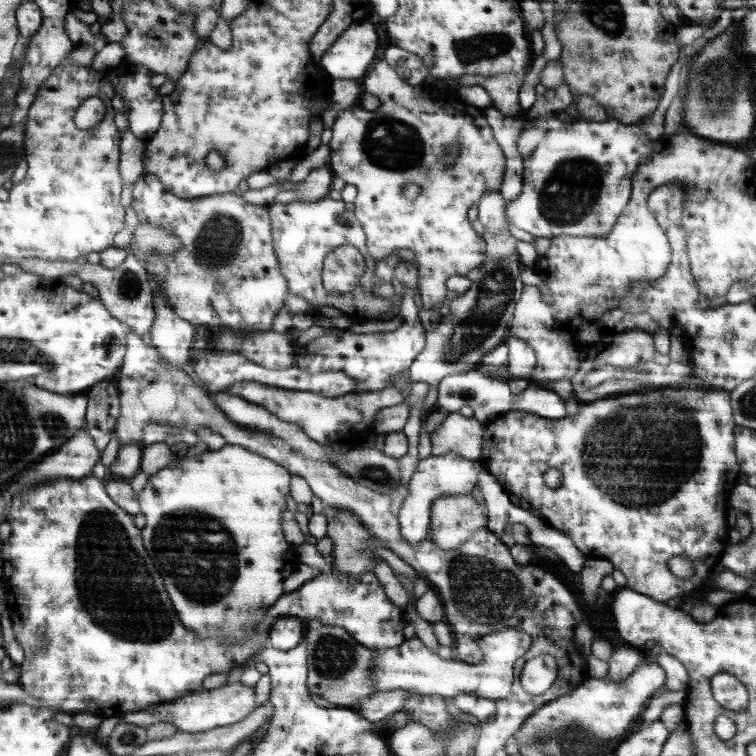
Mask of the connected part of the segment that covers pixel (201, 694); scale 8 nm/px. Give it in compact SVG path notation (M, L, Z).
M232 682L225 687L206 690L204 688L197 692L180 697L174 701L174 705L168 705L158 716L170 714L168 723L178 726L180 732L208 732L215 728L225 727L240 723L246 719L256 708L256 688L248 688L238 682Z

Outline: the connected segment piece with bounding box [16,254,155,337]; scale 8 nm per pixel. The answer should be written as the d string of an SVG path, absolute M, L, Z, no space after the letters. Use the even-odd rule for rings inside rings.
M132 254L123 260L123 263L115 269L103 267L86 261L78 264L77 261L62 262L62 260L42 260L42 258L28 258L16 262L26 272L36 273L46 278L63 277L66 274L74 274L82 279L84 283L93 284L99 291L98 298L104 300L108 312L113 317L123 322L126 328L132 329L140 337L146 334L154 323L154 286L147 276L147 271L142 268L140 261Z

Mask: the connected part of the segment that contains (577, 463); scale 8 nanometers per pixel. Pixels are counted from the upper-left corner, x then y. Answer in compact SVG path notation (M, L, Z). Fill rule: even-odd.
M682 384L672 390L658 390L658 392L644 392L644 394L624 394L616 398L596 400L592 404L582 404L580 412L570 414L560 420L548 420L540 418L536 414L524 412L524 410L512 410L498 419L484 425L482 455L479 458L484 471L491 474L502 485L502 488L513 498L520 496L526 502L532 504L531 508L538 510L542 519L549 527L566 534L577 550L580 550L587 559L604 558L613 564L613 568L620 570L628 583L626 588L644 593L657 601L667 602L674 596L683 596L682 592L690 592L702 588L716 565L721 563L724 551L732 549L732 504L729 503L733 488L737 486L741 468L738 464L738 456L735 453L734 428L738 424L734 422L730 394L722 388L704 388L702 384ZM549 468L556 468L563 474L563 481L558 488L546 486L544 473ZM672 556L684 556L690 562L694 562L694 573L691 578L677 578L668 568L668 560Z

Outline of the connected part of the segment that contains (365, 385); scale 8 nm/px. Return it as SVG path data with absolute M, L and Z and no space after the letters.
M403 292L400 304L402 325L392 331L383 333L339 333L329 332L318 337L306 346L306 352L298 352L295 358L296 367L307 373L327 373L342 371L356 380L356 388L352 392L374 392L386 388L386 381L408 369L412 362L424 350L426 333L420 317L418 317L419 303L417 298L408 292Z

